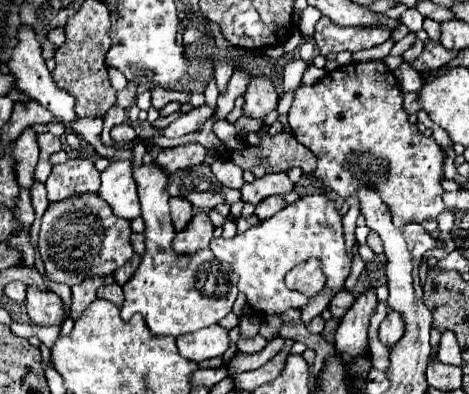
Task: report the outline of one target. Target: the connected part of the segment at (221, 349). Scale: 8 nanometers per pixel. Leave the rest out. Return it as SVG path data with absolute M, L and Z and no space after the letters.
M211 325L197 333L177 337L177 347L185 359L199 363L211 357L221 357L229 347L229 335L221 325Z

